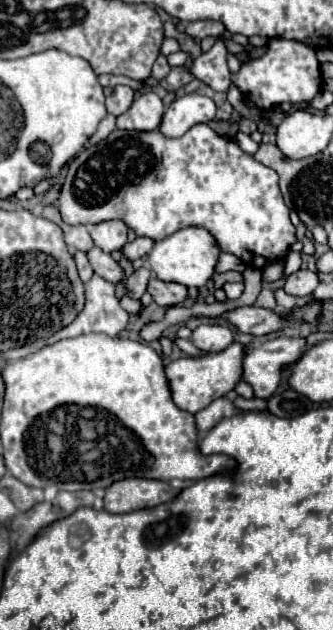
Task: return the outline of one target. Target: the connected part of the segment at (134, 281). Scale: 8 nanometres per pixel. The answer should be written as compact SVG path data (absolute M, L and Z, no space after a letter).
M143 265L141 269L135 269L129 277L127 277L127 291L131 293L131 297L141 299L141 295L145 293L147 281L151 277L151 269L147 265Z

